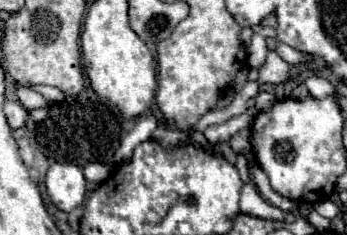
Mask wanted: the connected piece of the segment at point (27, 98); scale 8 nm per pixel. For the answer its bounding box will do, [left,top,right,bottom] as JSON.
[16,88,48,111]

